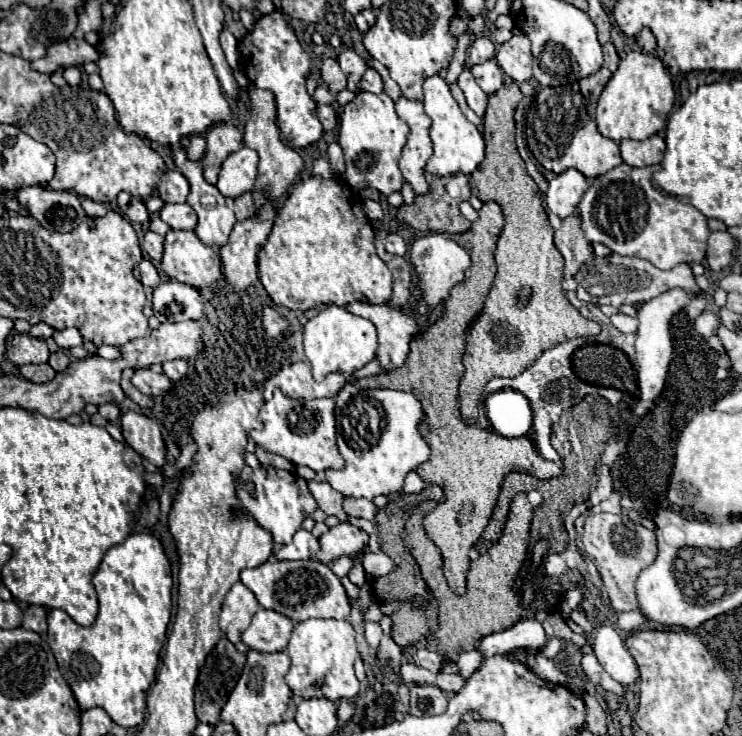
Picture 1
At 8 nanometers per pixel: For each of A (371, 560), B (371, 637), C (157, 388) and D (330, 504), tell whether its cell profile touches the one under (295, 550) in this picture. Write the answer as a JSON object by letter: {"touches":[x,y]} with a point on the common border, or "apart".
{"A":"apart","B":"apart","C":"apart","D":"apart"}

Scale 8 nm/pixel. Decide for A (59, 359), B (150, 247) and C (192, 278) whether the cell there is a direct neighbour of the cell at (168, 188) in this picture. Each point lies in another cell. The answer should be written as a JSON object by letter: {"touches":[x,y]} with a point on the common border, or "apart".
{"A":"apart","B":"apart","C":"apart"}

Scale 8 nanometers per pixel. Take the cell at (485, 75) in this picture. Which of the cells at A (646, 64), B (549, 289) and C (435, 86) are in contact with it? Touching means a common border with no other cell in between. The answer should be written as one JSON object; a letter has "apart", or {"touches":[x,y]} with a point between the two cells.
{"A":"apart","B":{"touches":[497,90]},"C":"apart"}

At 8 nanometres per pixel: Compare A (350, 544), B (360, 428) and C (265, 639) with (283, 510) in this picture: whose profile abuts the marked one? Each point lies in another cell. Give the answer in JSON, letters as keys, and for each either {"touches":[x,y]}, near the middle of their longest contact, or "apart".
{"A":"apart","B":"apart","C":"apart"}

